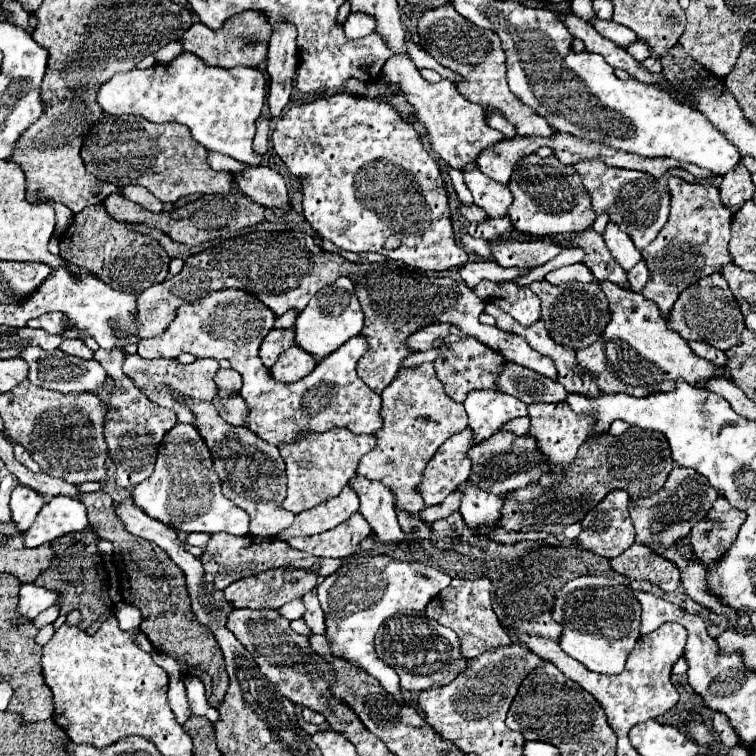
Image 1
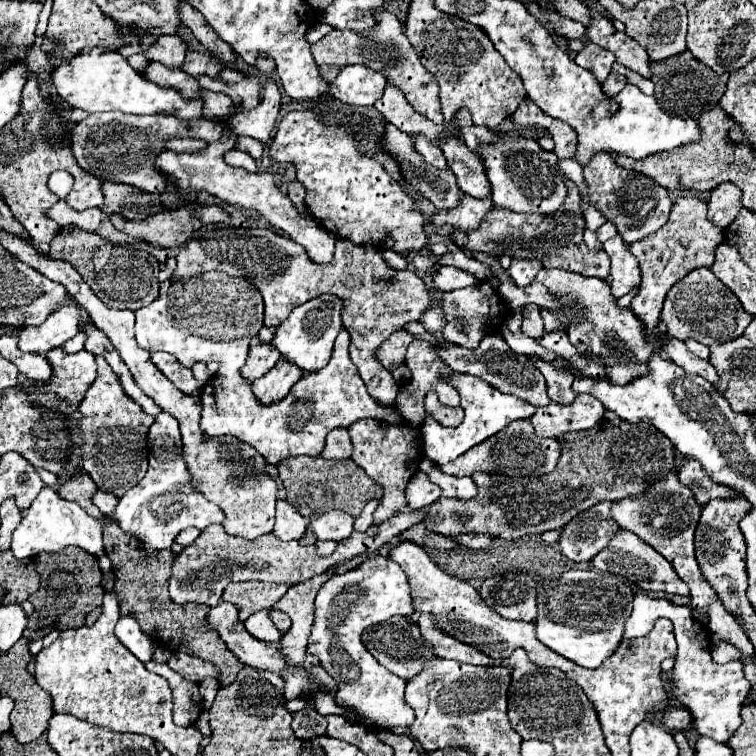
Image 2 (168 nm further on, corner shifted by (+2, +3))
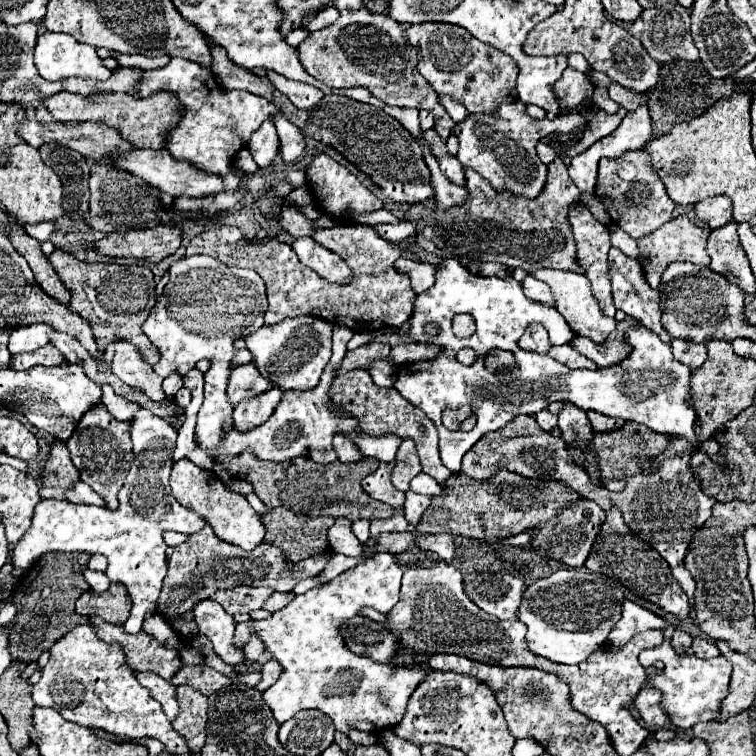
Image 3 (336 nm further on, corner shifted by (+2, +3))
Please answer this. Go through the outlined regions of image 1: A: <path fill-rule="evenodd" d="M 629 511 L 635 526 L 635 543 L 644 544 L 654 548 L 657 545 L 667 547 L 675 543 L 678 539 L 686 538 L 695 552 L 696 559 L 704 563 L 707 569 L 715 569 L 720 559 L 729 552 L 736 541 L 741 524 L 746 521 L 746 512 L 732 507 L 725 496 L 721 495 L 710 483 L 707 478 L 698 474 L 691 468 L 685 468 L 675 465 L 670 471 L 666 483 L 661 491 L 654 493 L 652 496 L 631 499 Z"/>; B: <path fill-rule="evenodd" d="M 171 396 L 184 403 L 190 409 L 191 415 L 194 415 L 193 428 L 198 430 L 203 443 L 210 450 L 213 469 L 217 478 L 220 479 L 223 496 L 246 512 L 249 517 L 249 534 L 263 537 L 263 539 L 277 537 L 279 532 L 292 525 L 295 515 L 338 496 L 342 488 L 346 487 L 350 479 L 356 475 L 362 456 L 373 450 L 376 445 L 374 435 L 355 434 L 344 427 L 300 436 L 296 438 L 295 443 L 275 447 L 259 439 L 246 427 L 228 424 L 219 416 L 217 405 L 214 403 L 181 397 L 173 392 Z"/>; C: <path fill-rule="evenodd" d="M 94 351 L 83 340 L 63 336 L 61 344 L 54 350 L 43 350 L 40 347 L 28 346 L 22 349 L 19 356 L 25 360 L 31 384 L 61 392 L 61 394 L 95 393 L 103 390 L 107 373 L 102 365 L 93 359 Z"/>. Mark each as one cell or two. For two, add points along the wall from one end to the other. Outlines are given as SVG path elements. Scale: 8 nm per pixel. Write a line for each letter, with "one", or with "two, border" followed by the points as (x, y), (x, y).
A: two, border (720, 494), (705, 514), (691, 528), (688, 538)
B: two, border (279, 447), (279, 453), (285, 465), (286, 474), (286, 495), (281, 505), (294, 515)
C: two, border (58, 349), (78, 358), (92, 359)

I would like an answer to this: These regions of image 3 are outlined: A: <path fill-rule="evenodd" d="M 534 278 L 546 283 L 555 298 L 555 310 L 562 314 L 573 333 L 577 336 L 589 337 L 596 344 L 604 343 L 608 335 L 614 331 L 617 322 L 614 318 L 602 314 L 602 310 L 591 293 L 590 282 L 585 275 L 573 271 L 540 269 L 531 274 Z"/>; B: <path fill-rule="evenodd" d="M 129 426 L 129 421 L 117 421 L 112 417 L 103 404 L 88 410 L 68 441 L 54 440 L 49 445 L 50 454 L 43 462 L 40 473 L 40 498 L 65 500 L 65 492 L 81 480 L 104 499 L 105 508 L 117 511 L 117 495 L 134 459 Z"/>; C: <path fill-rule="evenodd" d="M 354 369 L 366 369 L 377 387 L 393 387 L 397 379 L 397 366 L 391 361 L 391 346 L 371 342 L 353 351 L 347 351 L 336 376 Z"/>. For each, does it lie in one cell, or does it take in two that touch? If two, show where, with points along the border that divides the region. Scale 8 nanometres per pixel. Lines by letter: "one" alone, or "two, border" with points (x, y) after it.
A: one
B: two, border (65, 442), (71, 462), (78, 471), (80, 479)
C: two, border (394, 366), (387, 360), (376, 359), (365, 368)

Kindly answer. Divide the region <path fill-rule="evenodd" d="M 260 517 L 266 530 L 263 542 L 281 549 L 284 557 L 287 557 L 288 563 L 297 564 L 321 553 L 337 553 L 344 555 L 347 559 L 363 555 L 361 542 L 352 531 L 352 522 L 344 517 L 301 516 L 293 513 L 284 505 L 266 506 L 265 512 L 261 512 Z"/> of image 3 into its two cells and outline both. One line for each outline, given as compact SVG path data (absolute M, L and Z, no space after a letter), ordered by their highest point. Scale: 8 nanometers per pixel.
M284 505L266 506L265 512L261 512L260 517L266 530L263 542L281 549L284 557L287 557L288 563L297 564L308 557L315 557L316 554L332 554L331 548L329 548L328 530L335 522L335 518L301 516L293 513Z
M344 517L335 518L328 530L329 548L332 553L344 555L347 559L363 555L361 542L352 531L352 522Z

